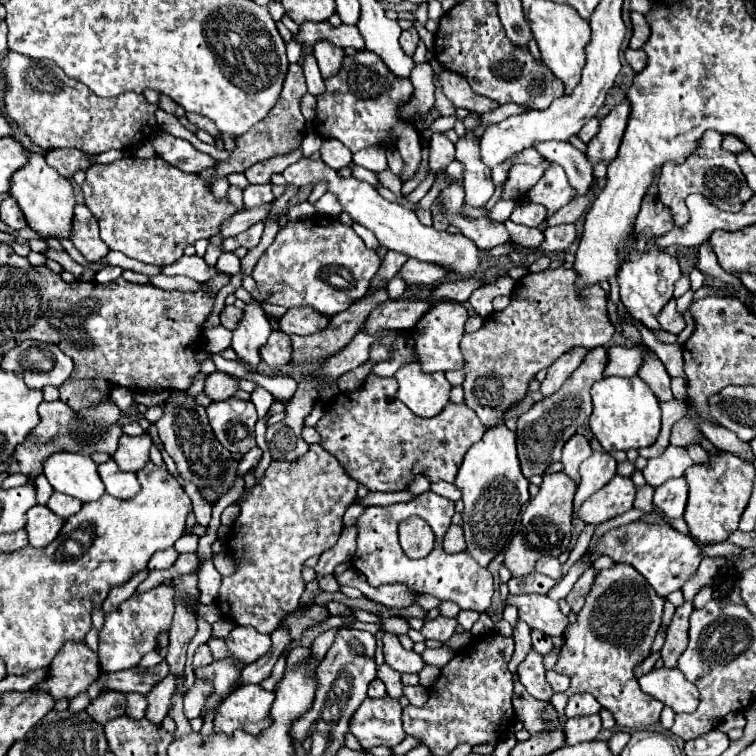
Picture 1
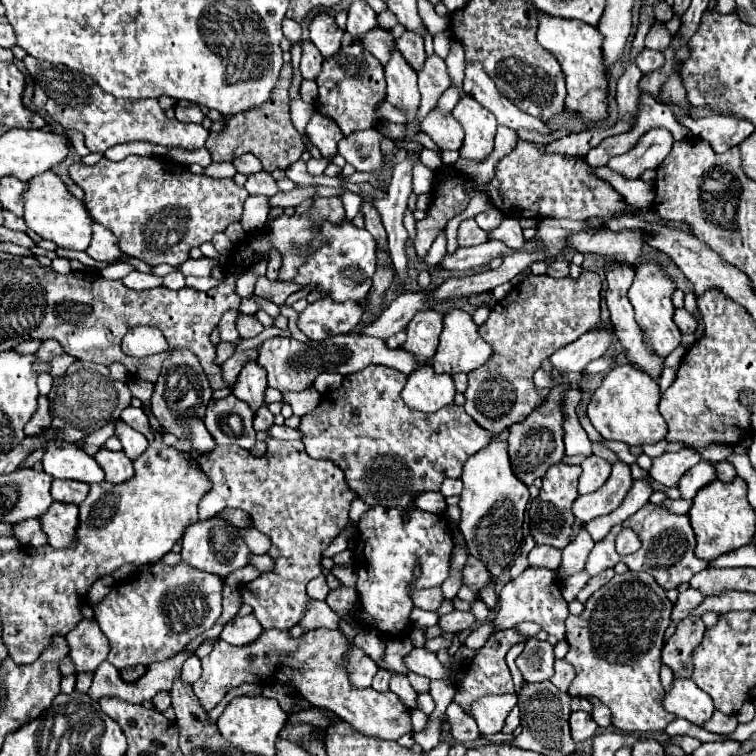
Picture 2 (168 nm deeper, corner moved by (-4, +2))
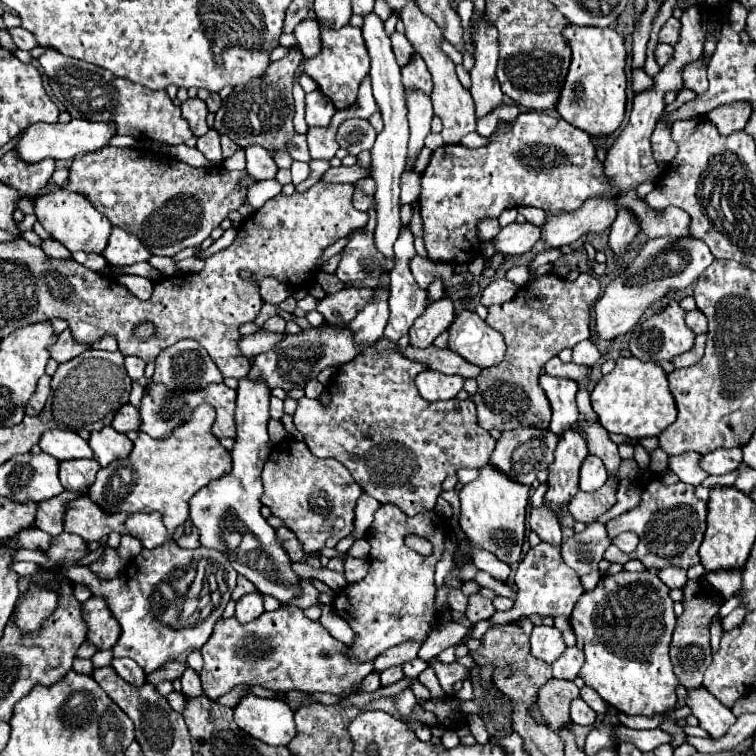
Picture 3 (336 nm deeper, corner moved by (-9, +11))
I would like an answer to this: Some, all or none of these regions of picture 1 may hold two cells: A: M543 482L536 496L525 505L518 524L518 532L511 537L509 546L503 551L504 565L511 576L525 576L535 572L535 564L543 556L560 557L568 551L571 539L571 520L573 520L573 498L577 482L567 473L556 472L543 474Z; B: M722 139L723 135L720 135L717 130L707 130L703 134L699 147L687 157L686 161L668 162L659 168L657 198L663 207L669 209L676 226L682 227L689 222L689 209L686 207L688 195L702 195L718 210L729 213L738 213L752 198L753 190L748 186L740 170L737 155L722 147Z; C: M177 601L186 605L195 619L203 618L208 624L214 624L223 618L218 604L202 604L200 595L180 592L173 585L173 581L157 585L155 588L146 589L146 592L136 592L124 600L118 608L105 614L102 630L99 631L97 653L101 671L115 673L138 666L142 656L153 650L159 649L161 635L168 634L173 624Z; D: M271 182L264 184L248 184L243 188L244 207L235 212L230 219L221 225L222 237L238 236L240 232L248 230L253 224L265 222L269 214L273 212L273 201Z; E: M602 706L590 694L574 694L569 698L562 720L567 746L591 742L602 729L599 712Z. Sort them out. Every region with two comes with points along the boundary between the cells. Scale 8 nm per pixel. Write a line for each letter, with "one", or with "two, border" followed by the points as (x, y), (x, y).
A: one
B: one
C: one
D: two, border (272, 203), (268, 202), (254, 207), (244, 207)
E: two, border (597, 714), (575, 715), (565, 718)

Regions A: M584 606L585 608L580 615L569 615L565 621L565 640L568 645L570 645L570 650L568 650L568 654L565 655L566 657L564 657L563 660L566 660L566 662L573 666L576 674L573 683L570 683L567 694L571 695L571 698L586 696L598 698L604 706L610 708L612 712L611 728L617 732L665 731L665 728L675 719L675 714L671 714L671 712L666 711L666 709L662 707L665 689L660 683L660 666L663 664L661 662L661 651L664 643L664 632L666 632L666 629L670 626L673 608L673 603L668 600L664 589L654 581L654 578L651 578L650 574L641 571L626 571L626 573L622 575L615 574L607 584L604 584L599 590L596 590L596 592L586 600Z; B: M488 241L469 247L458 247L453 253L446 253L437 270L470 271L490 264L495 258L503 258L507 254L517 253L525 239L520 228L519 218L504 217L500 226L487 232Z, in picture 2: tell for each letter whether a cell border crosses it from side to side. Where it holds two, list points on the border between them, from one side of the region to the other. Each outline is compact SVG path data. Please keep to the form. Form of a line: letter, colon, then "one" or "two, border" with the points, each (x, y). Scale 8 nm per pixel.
A: one
B: two, border (489, 239), (497, 239), (513, 249), (519, 249)

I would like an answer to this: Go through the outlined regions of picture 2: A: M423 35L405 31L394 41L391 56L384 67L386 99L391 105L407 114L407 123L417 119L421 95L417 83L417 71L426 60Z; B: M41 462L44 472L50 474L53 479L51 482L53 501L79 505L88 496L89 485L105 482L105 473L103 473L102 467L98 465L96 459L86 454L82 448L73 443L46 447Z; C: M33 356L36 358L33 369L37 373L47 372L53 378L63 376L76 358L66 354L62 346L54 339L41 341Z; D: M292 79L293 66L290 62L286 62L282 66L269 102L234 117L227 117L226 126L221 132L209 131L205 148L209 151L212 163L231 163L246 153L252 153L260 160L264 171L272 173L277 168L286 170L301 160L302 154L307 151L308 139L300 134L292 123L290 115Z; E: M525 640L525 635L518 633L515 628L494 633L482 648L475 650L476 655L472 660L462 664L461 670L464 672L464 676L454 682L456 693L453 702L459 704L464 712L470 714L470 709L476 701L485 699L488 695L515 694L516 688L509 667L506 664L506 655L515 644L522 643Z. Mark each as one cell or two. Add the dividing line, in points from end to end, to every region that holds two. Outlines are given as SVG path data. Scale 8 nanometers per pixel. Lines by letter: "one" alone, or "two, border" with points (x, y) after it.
A: two, border (394, 43), (401, 56), (416, 71)
B: two, border (53, 479), (73, 479), (88, 485)
C: one
D: one
E: one

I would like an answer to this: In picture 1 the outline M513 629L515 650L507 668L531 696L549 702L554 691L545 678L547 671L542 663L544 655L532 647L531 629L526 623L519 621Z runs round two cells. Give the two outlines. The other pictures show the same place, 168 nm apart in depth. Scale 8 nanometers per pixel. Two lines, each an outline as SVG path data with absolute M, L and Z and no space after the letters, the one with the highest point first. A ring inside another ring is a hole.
M519 621L518 625L516 625L516 628L513 629L515 650L512 654L512 657L510 657L507 668L513 676L516 676L518 665L520 665L522 659L525 658L525 655L527 655L528 651L533 647L531 641L531 629L526 625L526 623Z
M534 648L529 650L518 665L515 678L519 680L519 684L522 684L522 687L526 688L531 696L534 696L537 700L549 702L554 695L554 691L545 678L547 671L542 663L543 658L544 655L536 652Z

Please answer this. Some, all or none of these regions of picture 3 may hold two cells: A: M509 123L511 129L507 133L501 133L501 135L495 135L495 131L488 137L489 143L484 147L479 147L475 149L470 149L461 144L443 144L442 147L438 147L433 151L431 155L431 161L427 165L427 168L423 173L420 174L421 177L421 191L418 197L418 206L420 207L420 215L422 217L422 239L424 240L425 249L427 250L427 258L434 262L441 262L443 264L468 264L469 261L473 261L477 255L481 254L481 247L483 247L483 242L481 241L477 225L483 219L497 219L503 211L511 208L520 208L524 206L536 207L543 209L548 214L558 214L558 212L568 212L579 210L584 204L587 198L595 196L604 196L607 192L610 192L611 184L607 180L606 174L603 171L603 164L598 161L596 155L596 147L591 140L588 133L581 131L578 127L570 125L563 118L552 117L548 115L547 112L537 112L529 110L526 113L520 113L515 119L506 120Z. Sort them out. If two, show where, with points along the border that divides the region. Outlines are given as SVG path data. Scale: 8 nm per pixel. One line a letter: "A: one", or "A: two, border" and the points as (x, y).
A: one

